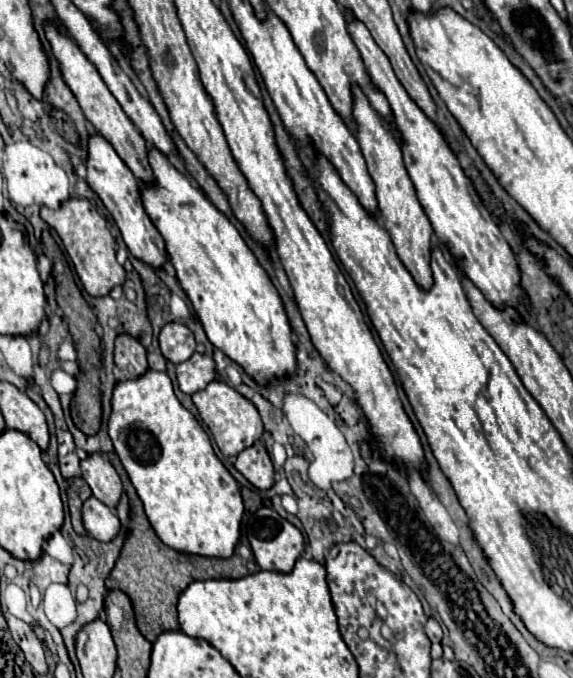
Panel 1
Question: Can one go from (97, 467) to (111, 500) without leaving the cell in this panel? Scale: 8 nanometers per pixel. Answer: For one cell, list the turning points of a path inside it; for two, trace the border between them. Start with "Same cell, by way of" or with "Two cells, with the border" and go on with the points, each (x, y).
Same cell, by way of (104, 483)

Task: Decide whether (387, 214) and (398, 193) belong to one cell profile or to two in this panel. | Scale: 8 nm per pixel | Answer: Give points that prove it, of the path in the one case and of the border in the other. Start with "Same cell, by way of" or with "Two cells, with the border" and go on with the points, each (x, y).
Same cell, by way of (392, 204)

